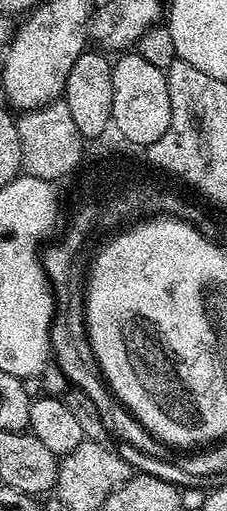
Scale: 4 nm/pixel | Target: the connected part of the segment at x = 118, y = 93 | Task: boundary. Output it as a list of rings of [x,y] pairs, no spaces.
[[[123,53],[118,60],[114,60],[111,72],[113,73],[113,113],[111,119],[117,123],[118,128],[125,133],[125,137],[133,145],[140,143],[140,148],[146,149],[151,143],[157,141],[170,123],[169,85],[164,71],[157,69],[157,65],[149,65],[149,61],[142,59],[137,53]]]

